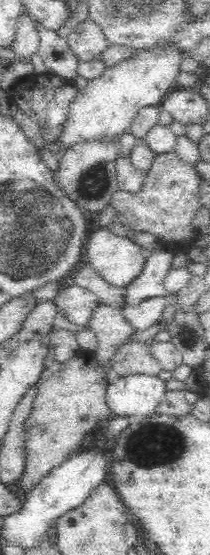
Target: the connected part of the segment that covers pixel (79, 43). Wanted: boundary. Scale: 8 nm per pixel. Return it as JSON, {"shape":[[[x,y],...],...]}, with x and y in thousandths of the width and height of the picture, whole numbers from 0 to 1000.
{"shape":[[[424,32],[376,41],[314,70],[376,110],[452,108],[524,81],[476,43]]]}

